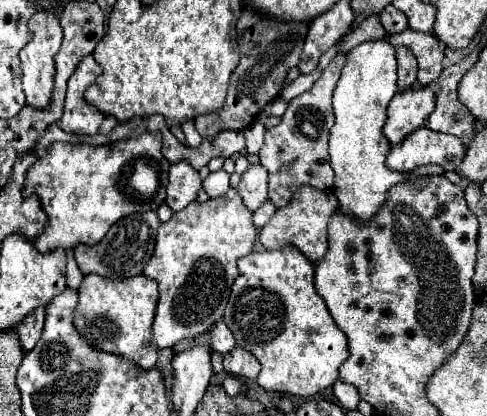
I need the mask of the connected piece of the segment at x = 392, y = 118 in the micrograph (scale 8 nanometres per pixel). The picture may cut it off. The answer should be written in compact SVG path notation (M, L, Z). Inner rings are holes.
M412 86L398 92L388 104L388 122L384 126L390 144L398 144L410 132L424 126L434 110L434 102L436 94L432 86Z

